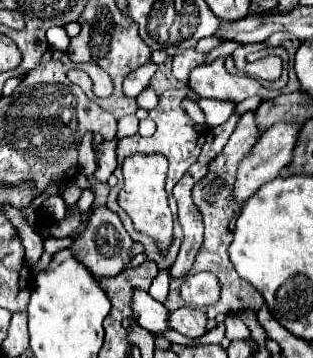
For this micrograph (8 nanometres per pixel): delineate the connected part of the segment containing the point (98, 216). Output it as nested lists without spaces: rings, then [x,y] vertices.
[[[93,208],[91,218],[87,222],[87,228],[75,238],[75,242],[71,246],[75,258],[79,262],[83,262],[91,270],[91,274],[95,274],[97,278],[101,278],[101,276],[117,276],[123,270],[127,270],[131,260],[133,260],[131,248],[133,248],[131,236],[123,228],[119,216],[115,212],[111,212],[109,208]]]

